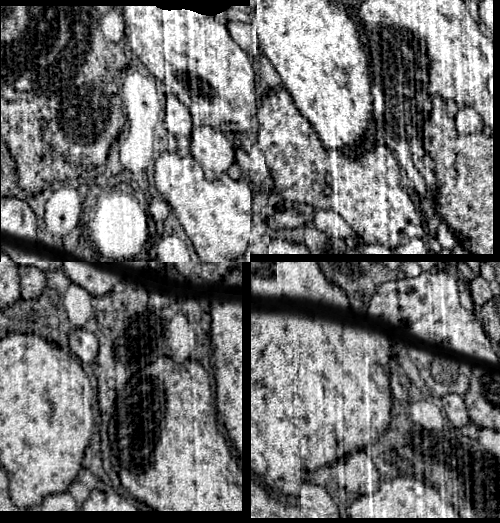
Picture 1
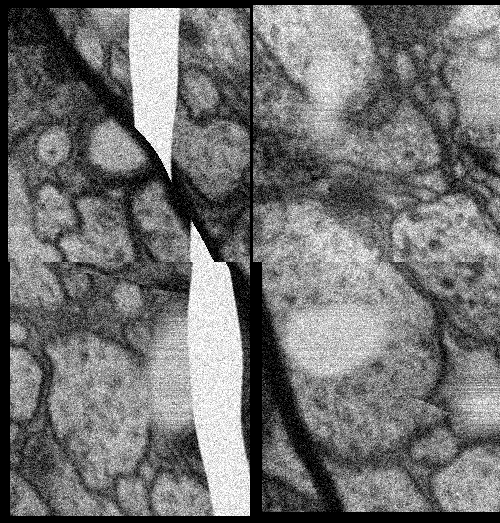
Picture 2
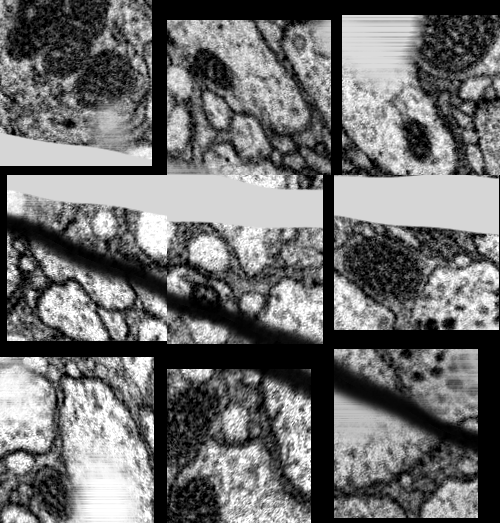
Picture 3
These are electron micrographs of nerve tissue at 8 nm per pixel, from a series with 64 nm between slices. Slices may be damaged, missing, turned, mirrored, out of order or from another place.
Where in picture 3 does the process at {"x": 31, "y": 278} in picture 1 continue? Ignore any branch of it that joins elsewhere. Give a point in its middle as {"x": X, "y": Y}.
{"x": 118, "y": 329}

